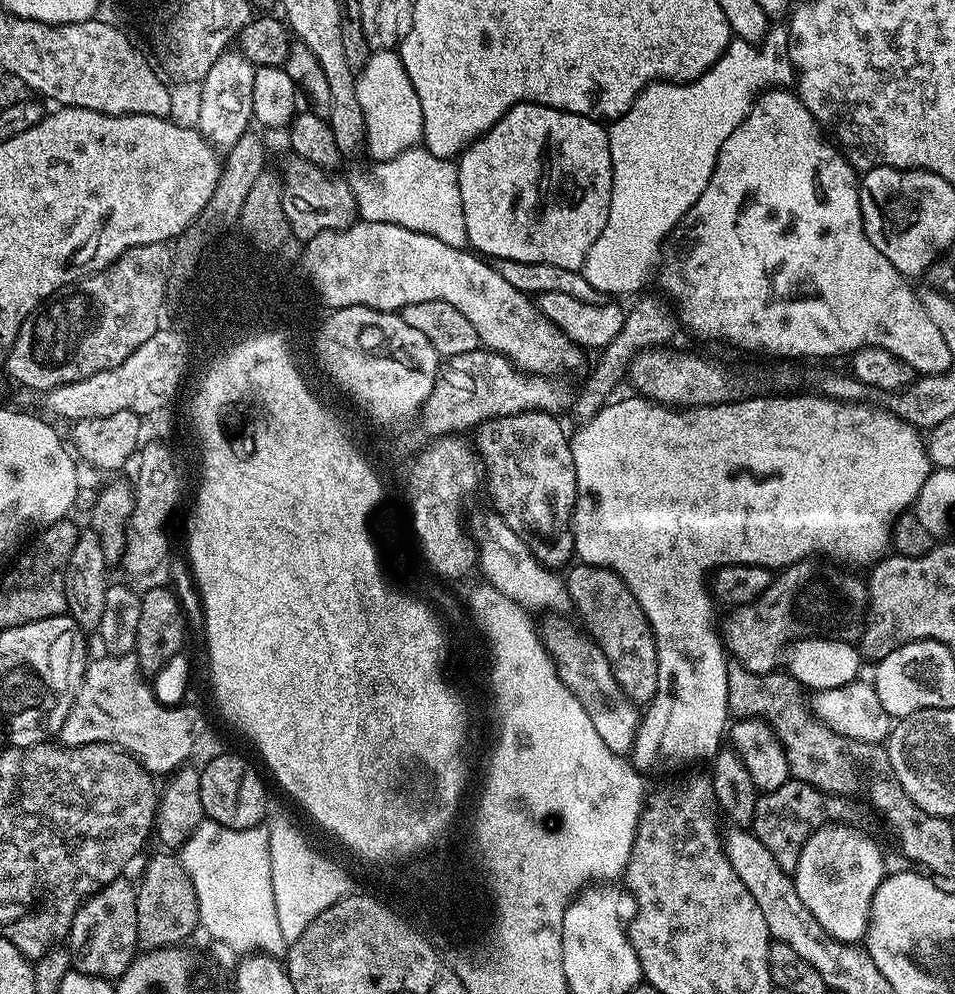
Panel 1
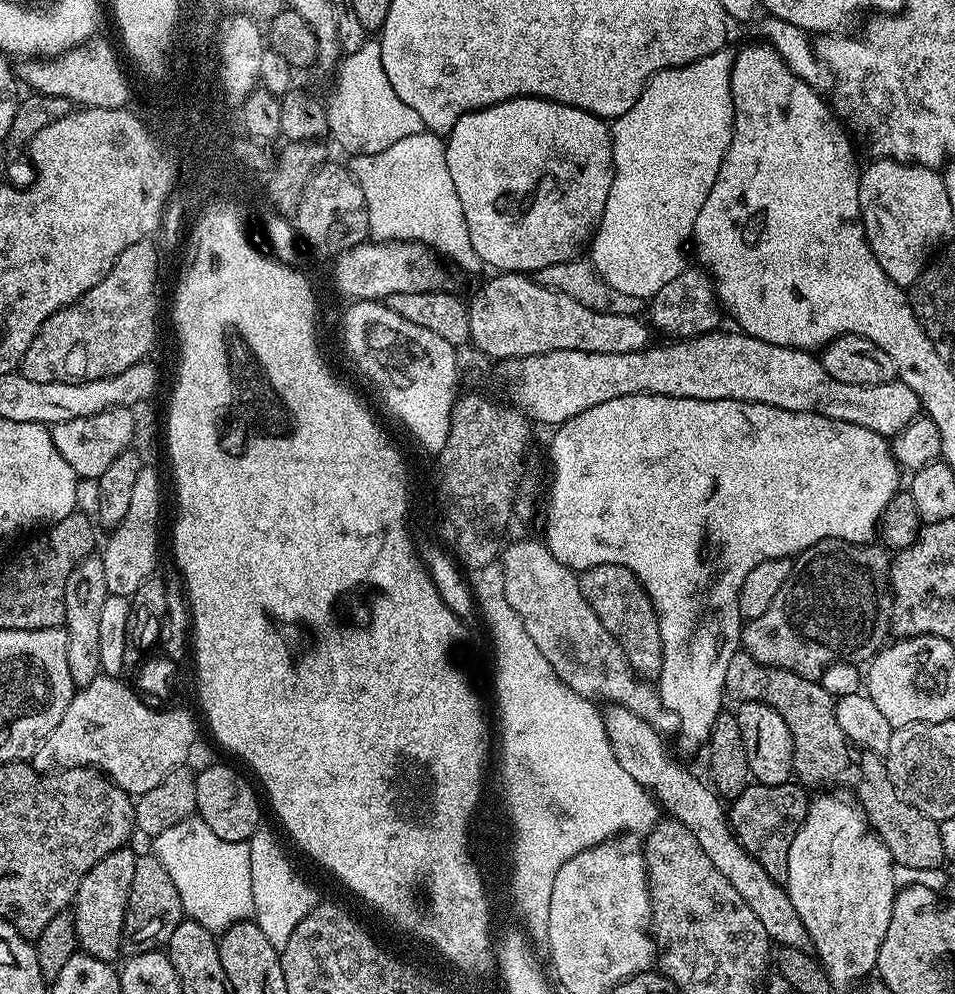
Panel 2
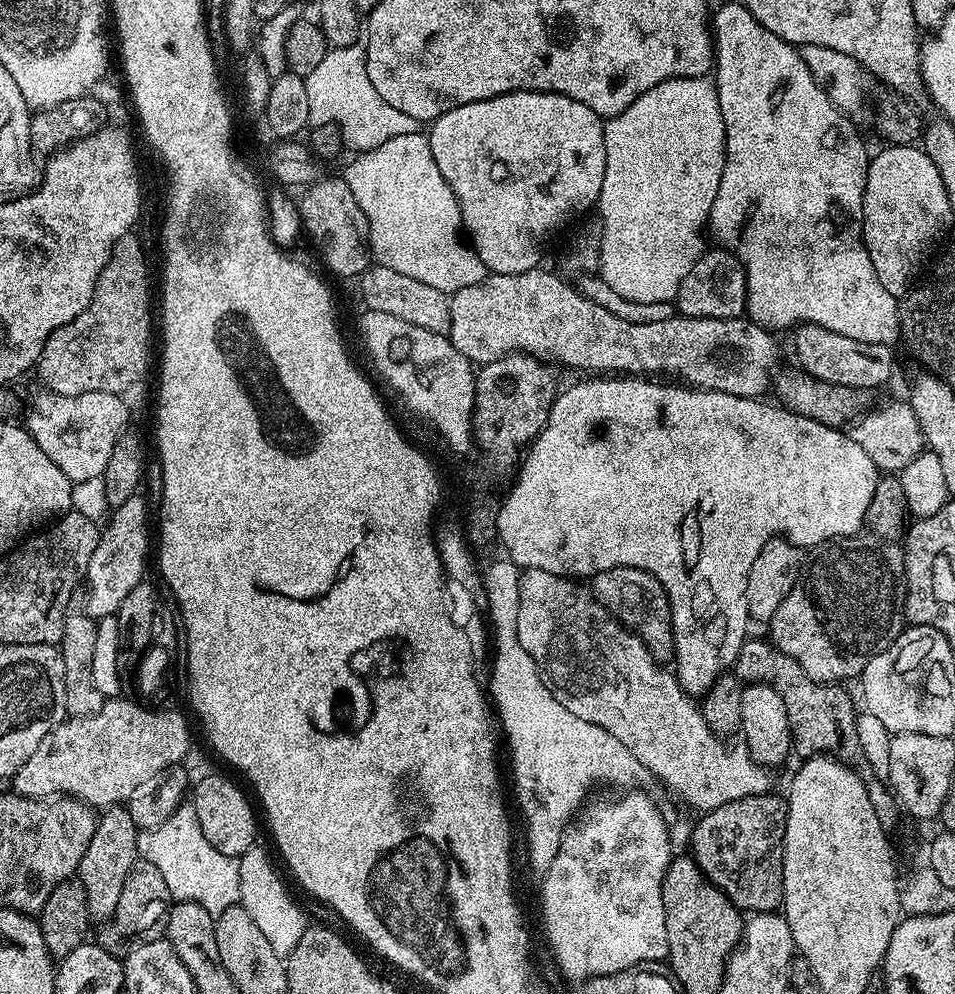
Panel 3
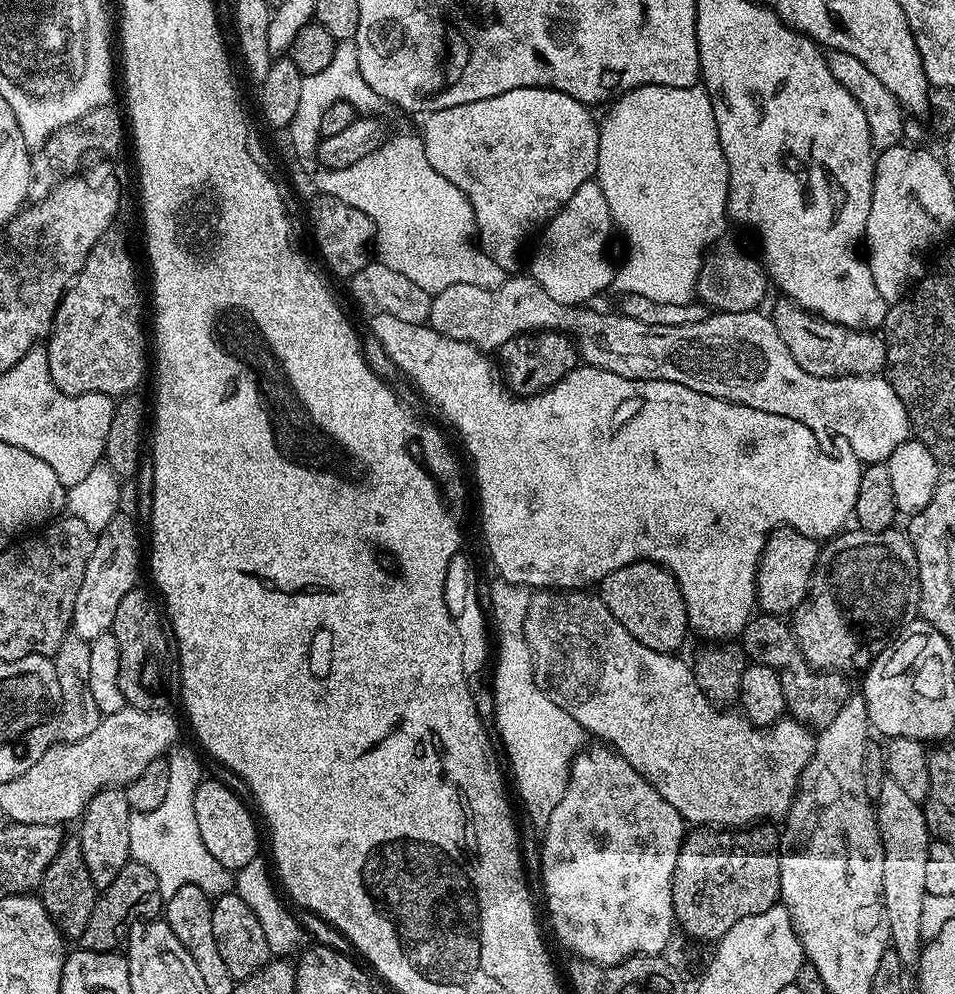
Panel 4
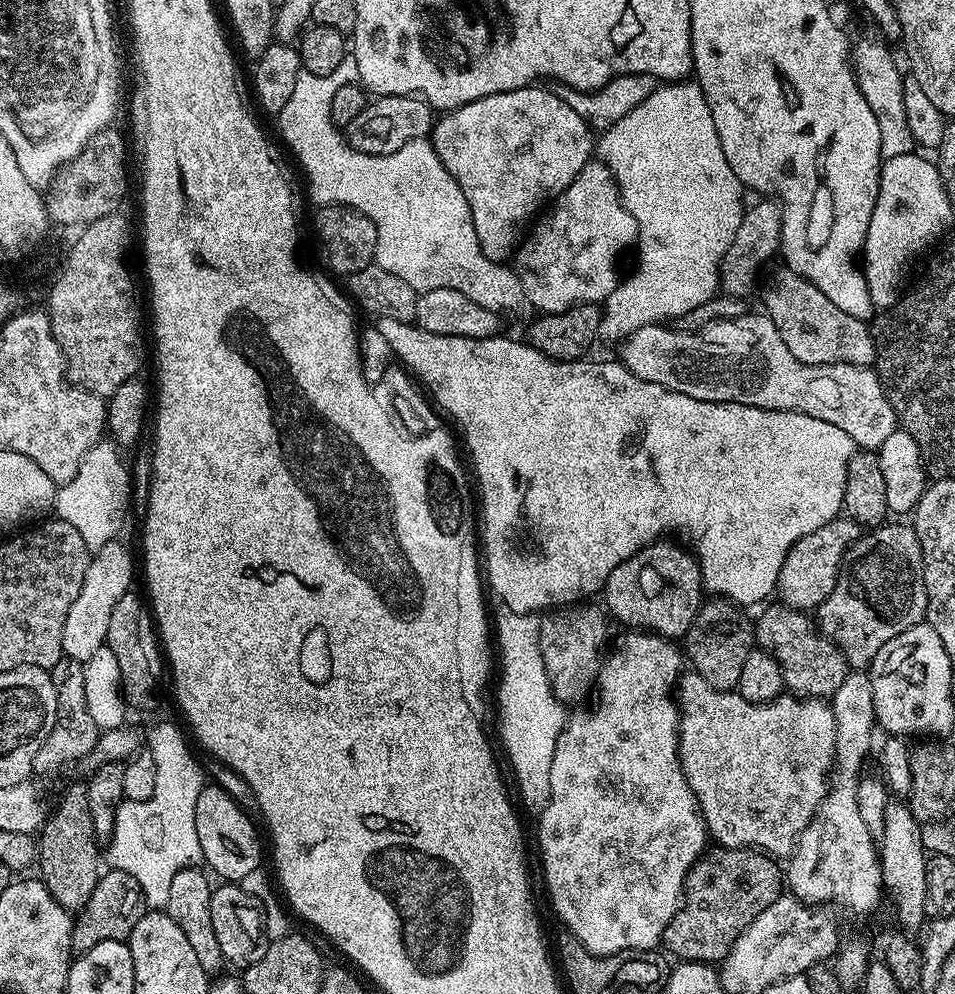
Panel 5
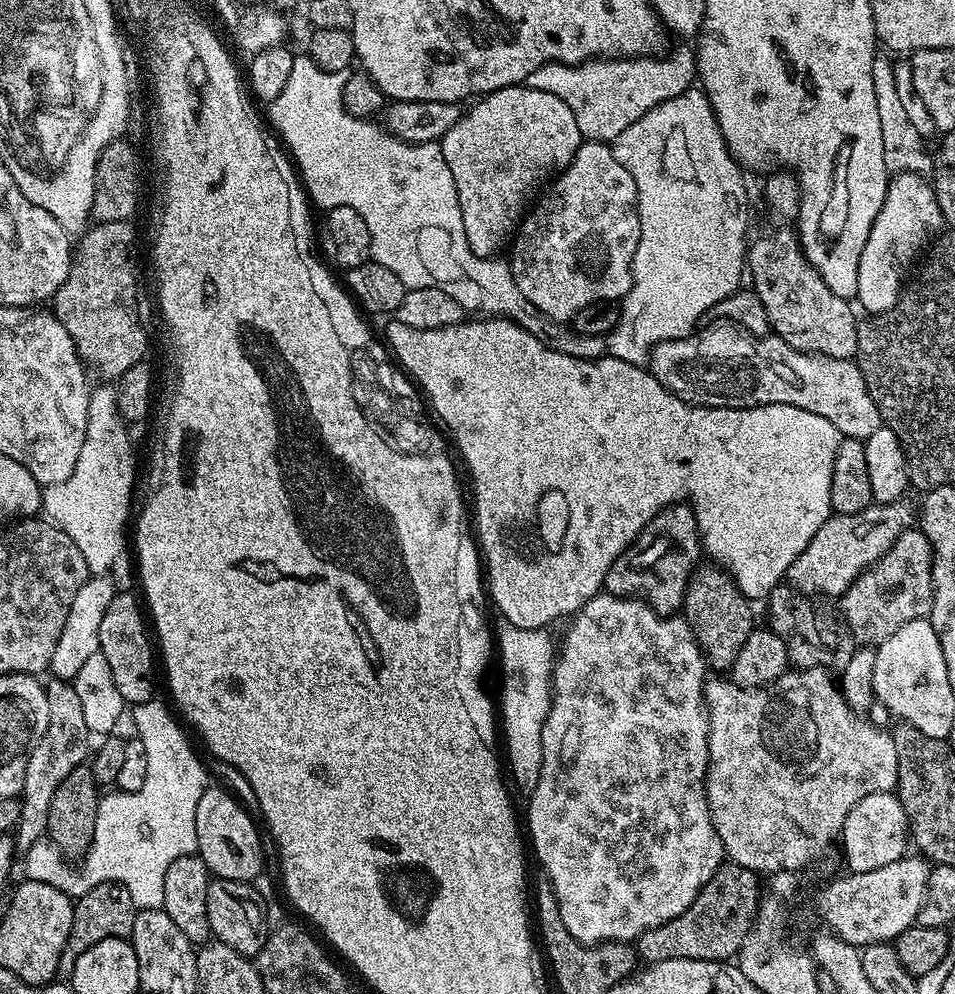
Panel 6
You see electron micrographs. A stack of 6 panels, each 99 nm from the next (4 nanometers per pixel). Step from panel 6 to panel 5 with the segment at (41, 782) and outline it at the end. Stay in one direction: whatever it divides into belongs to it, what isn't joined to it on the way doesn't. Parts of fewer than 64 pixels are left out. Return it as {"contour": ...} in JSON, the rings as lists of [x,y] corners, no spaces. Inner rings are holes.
{"contour":[[[62,658],[50,671],[56,695],[56,721],[32,763],[32,771],[37,777],[60,772],[67,764],[72,764],[83,756],[84,759],[91,757],[102,735],[102,729],[96,725],[94,718],[90,718],[90,710],[86,710],[86,678],[83,663]]]}

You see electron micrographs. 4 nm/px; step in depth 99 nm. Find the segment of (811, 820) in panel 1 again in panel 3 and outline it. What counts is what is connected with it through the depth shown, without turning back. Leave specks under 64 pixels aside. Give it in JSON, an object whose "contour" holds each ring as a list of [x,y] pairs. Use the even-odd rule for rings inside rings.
{"contour":[[[763,792],[703,813],[692,828],[690,855],[736,908],[748,914],[776,912],[784,903],[784,827],[788,805],[783,795]]]}

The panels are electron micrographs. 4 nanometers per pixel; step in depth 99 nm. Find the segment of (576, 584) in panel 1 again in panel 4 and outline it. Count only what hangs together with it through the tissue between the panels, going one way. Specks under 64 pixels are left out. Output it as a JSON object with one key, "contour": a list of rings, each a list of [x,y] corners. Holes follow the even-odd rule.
{"contour":[[[636,560],[633,564],[622,566],[599,581],[598,595],[600,601],[614,614],[614,618],[618,618],[618,622],[622,622],[622,626],[626,626],[626,630],[630,630],[630,634],[634,634],[634,638],[638,638],[638,642],[651,652],[679,653],[684,639],[690,636],[688,611],[682,590],[672,573],[661,564],[651,564],[649,560]]]}

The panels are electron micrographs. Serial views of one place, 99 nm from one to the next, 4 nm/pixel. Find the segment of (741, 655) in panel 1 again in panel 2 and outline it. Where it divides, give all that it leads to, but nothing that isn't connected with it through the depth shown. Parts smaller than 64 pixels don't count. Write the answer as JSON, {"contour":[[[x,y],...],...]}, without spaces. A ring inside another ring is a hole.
{"contour":[[[823,540],[792,560],[792,573],[782,590],[774,594],[774,602],[758,618],[747,621],[740,633],[743,651],[758,662],[785,668],[819,681],[820,675],[832,664],[863,665],[885,647],[892,626],[892,593],[888,582],[890,556],[875,543],[845,544],[842,540]]]}

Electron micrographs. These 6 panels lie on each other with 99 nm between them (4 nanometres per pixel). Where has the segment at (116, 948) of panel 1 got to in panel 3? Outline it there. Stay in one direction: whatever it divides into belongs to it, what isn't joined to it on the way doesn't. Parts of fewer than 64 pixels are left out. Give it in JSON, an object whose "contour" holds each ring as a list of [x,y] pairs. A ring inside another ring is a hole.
{"contour":[[[109,806],[99,813],[94,838],[90,838],[90,846],[86,846],[78,869],[80,885],[86,890],[88,915],[93,921],[111,921],[114,910],[118,910],[118,897],[126,883],[126,874],[130,874],[138,859],[137,835],[134,818],[130,818],[127,807]]]}

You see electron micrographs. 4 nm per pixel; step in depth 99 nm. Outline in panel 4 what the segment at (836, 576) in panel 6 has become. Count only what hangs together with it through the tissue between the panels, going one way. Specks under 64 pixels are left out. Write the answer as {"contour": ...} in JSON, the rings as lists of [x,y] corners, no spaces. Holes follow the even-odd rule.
{"contour":[[[781,526],[769,534],[756,571],[756,603],[761,613],[784,618],[795,612],[812,590],[812,575],[820,550],[821,545],[813,537],[793,528]]]}

